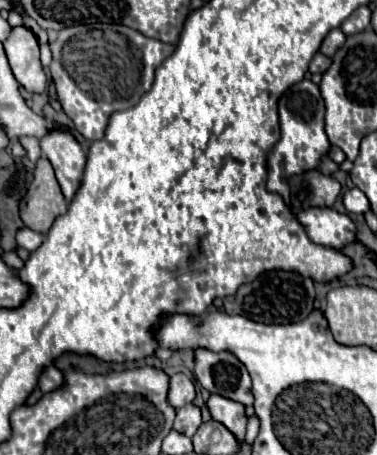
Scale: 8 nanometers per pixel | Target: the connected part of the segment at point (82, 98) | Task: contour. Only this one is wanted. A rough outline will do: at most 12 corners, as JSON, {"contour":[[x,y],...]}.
{"contour":[[78,24],[50,44],[76,130],[150,90],[176,50],[122,24]]}

